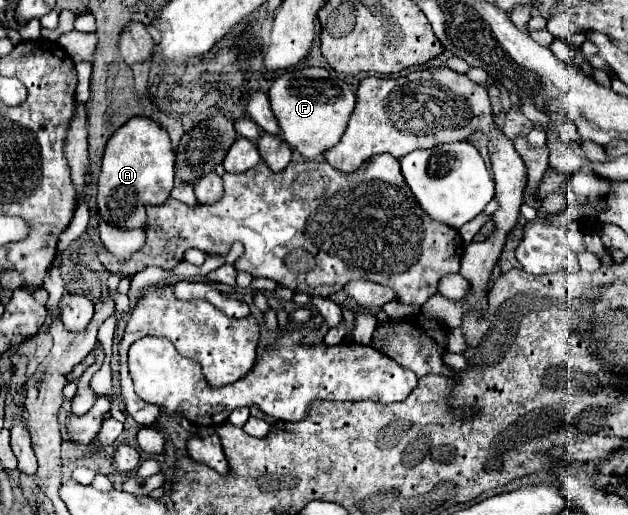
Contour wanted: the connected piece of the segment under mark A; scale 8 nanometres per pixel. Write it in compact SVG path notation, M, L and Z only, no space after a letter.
M133 116L113 132L99 172L99 216L119 228L143 228L147 204L163 204L173 188L175 152L165 128L145 116Z

